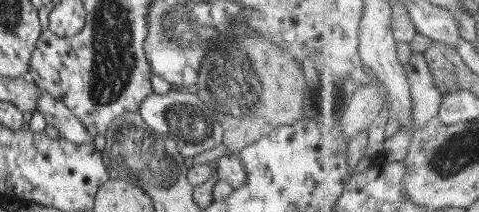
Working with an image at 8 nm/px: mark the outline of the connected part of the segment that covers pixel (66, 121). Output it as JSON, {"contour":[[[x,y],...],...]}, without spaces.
{"contour":[[[41,90],[38,99],[38,111],[44,115],[48,125],[59,131],[59,135],[75,144],[92,144],[99,146],[98,139],[89,135],[84,124],[76,117],[70,109],[60,103],[58,99],[50,97],[46,91]]]}

